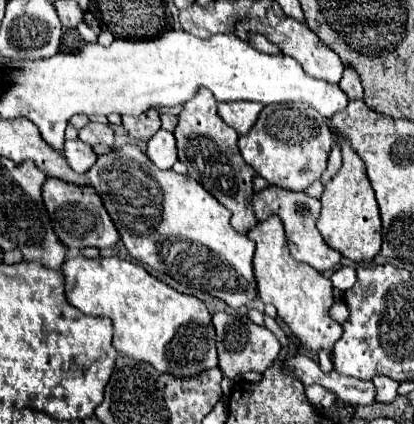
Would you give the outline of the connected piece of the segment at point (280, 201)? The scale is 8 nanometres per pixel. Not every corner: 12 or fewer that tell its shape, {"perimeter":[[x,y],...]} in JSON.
{"perimeter":[[269,187],[253,197],[259,221],[283,219],[291,255],[319,271],[341,253],[315,227],[321,201]]}

